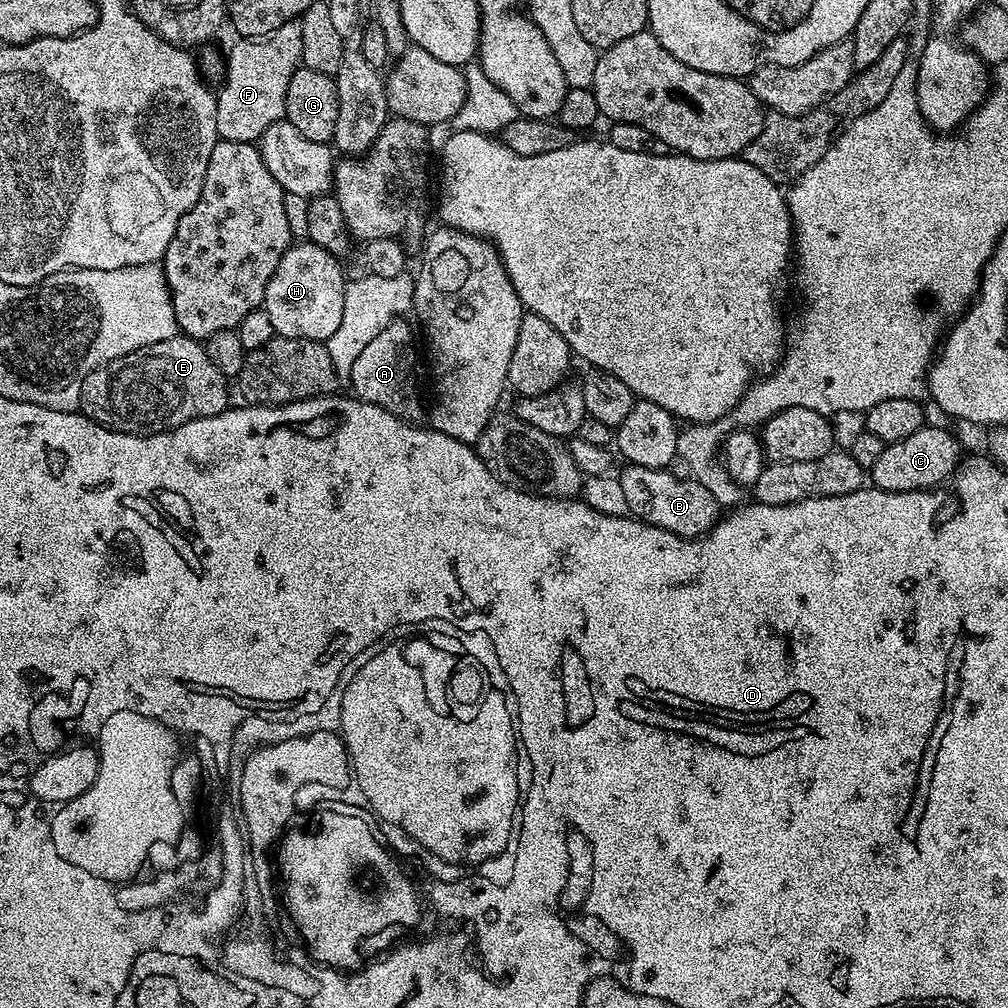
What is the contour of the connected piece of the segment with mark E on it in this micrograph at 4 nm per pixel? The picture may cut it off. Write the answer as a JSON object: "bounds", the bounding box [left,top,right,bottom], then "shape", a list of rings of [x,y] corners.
{"bounds":[82,334,230,434],"shape":[[[177,334],[169,338],[169,340],[163,340],[162,342],[154,342],[150,346],[140,349],[138,354],[130,356],[123,356],[122,358],[114,358],[110,363],[103,364],[101,368],[96,369],[95,372],[90,373],[84,380],[84,389],[82,392],[82,400],[85,405],[89,404],[90,415],[97,424],[104,425],[105,428],[115,428],[118,432],[134,432],[137,434],[151,434],[154,432],[171,432],[172,429],[182,426],[186,422],[191,420],[197,420],[198,418],[206,418],[207,416],[213,416],[214,414],[222,414],[230,406],[230,400],[228,400],[228,384],[230,384],[229,377],[221,374],[218,370],[218,366],[214,366],[214,362],[210,362],[210,358],[206,354],[203,343],[199,340],[194,340],[190,336],[183,334]]]}

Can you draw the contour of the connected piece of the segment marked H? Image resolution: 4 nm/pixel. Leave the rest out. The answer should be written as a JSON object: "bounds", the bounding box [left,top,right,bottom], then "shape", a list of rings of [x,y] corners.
{"bounds":[262,242,346,342],"shape":[[[296,242],[280,256],[278,266],[264,291],[262,311],[270,318],[277,336],[286,338],[306,338],[326,342],[338,325],[342,323],[342,306],[344,305],[344,285],[346,275],[340,269],[341,261],[322,246],[311,242]]]}

